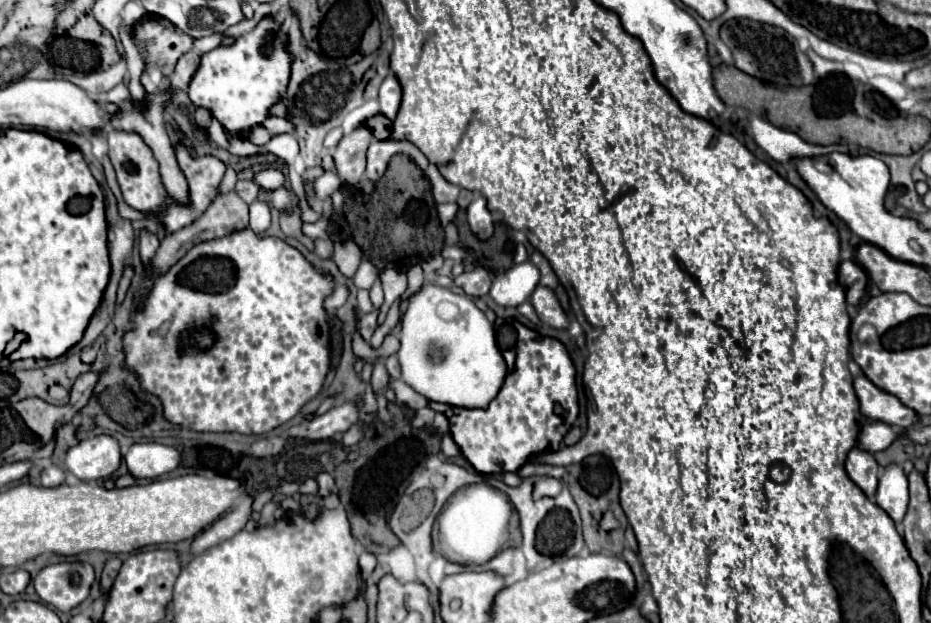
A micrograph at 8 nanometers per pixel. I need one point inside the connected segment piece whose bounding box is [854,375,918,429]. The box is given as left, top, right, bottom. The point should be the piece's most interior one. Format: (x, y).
(877, 405)

